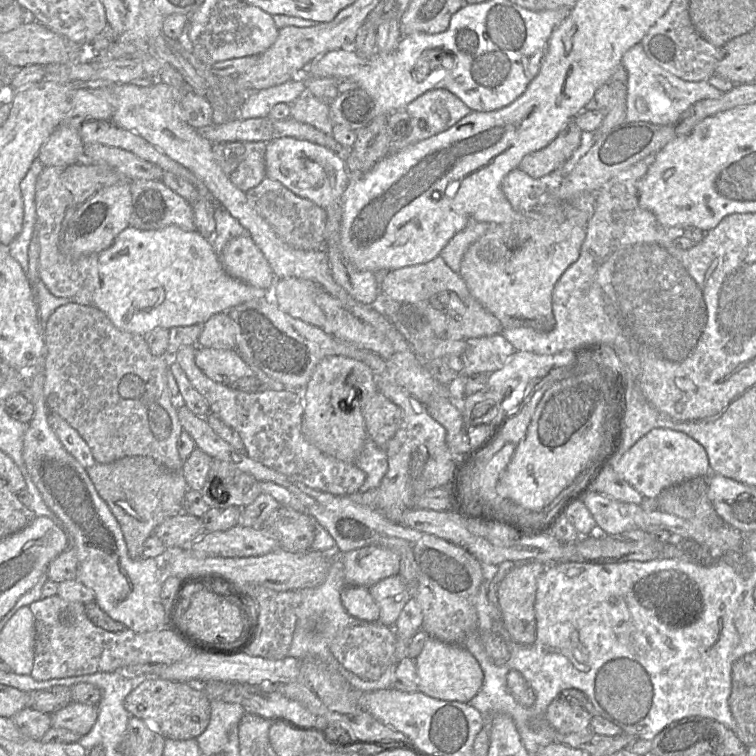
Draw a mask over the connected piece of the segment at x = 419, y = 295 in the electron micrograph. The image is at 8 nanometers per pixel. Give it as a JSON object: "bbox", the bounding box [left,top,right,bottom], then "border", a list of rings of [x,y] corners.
{"bbox":[381,257,502,340],"border":[[[440,257],[429,262],[390,270],[381,282],[381,291],[394,301],[410,304],[429,320],[435,335],[443,340],[468,340],[500,334],[502,324],[490,311],[477,301],[468,290],[465,282]]]}

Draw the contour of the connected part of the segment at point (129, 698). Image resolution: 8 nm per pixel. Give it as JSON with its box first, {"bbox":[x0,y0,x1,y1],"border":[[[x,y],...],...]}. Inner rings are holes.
{"bbox":[125,677,210,739],"border":[[[145,677],[125,698],[125,709],[131,717],[143,720],[152,725],[165,739],[196,739],[204,732],[210,721],[210,699],[201,689],[200,684],[189,684],[158,677]]]}

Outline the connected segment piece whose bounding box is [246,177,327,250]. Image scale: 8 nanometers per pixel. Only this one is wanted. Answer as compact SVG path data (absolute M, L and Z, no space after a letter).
M265 178L246 193L248 202L289 246L298 250L317 250L324 247L326 210L314 202L302 198L280 182Z

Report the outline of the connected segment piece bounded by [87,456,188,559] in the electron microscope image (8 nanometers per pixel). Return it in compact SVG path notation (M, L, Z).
M129 456L106 464L96 462L87 471L118 521L132 559L142 557L143 543L156 526L183 512L182 502L188 487L182 472L169 471L151 457Z

